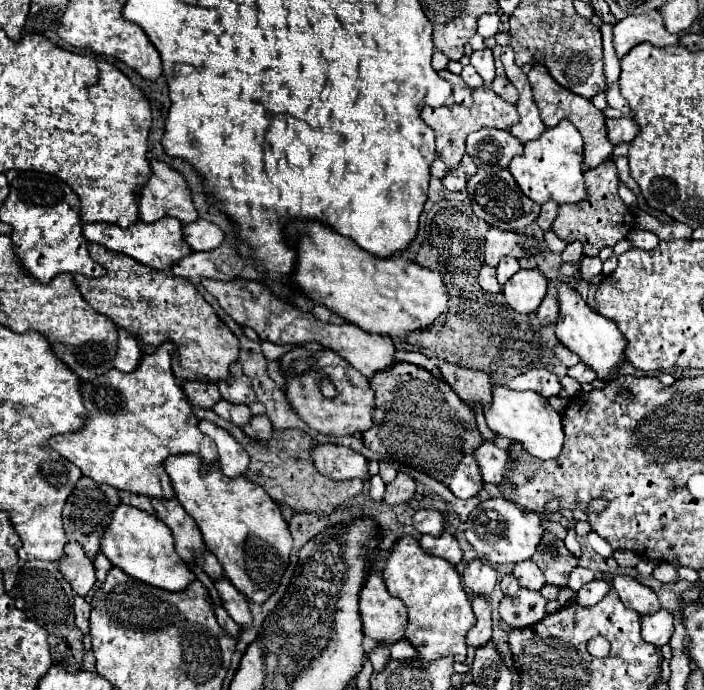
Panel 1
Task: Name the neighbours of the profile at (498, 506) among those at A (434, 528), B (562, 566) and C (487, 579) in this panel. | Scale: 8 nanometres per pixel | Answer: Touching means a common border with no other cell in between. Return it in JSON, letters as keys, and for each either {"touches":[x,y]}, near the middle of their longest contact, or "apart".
{"A":"apart","B":{"touches":[538,545]},"C":{"touches":[486,560]}}

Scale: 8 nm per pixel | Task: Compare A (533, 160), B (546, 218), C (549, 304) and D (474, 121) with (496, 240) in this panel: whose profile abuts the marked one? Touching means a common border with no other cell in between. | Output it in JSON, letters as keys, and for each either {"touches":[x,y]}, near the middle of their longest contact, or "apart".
{"A":"apart","B":"apart","C":"apart","D":"apart"}

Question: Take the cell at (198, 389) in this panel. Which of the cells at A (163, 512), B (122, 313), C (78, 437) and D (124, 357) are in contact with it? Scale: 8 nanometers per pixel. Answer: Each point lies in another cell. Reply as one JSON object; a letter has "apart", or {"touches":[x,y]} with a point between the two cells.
{"A":"apart","B":{"touches":[198,381]},"C":{"touches":[185,394]},"D":"apart"}

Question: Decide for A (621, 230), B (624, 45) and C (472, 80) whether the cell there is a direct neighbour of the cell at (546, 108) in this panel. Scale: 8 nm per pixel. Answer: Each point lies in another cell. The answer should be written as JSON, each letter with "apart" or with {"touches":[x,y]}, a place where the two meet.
{"A":{"touches":[599,164]},"B":"apart","C":"apart"}

